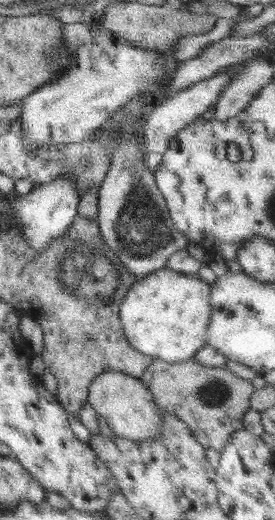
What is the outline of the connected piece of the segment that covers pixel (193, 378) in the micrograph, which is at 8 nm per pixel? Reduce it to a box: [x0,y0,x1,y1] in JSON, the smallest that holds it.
[139,359,255,452]

